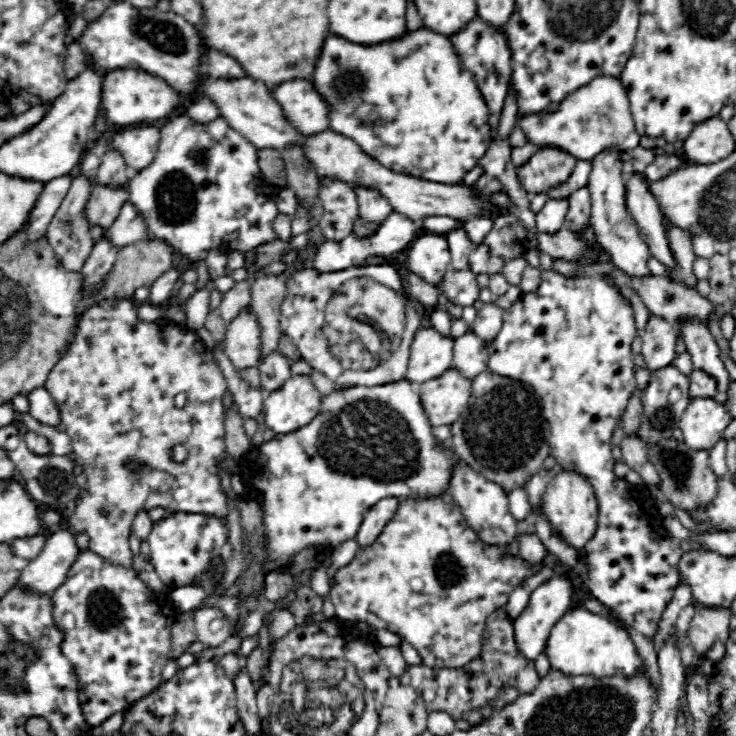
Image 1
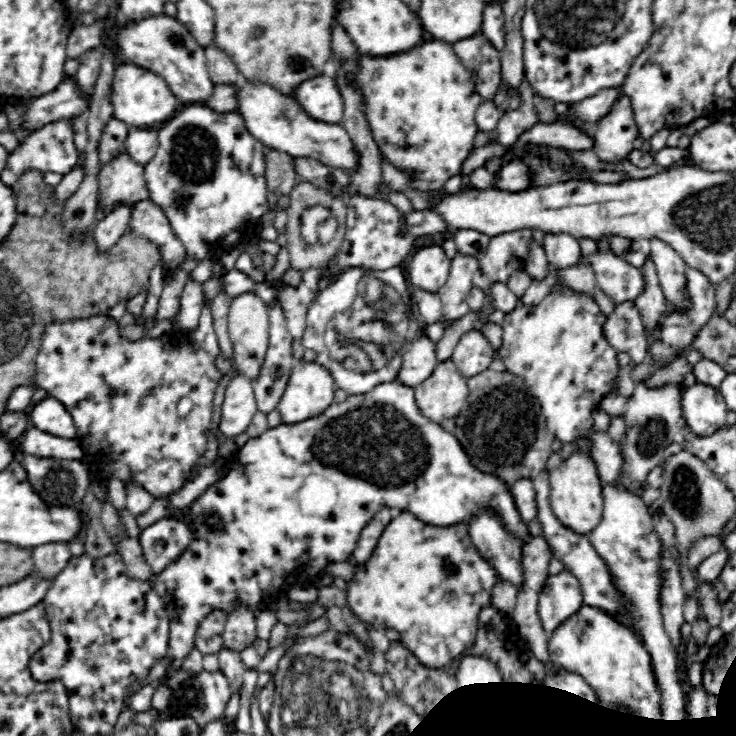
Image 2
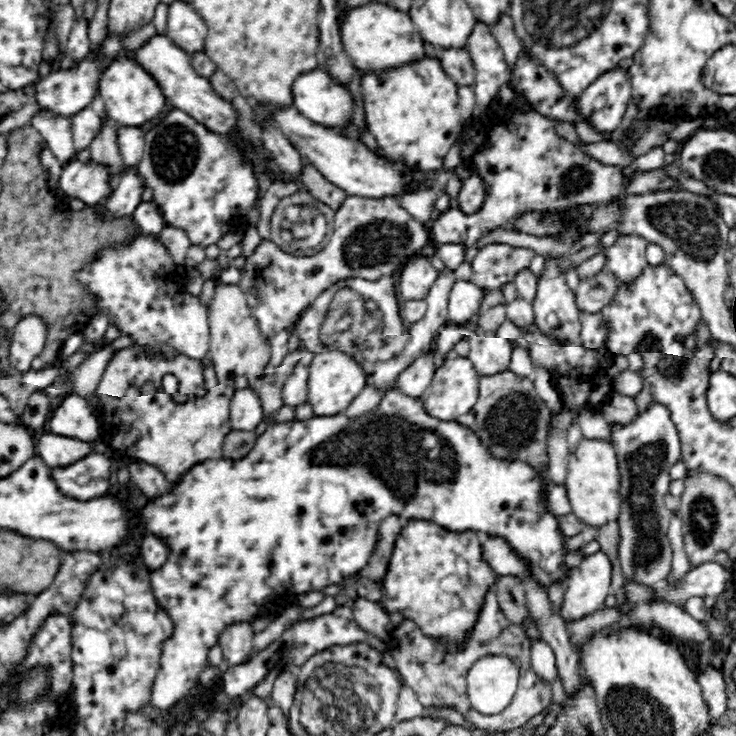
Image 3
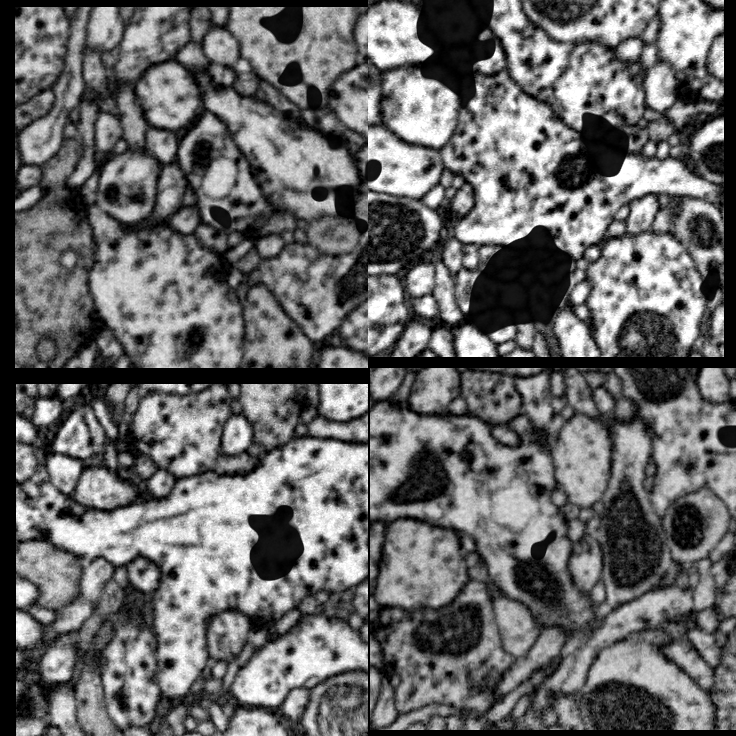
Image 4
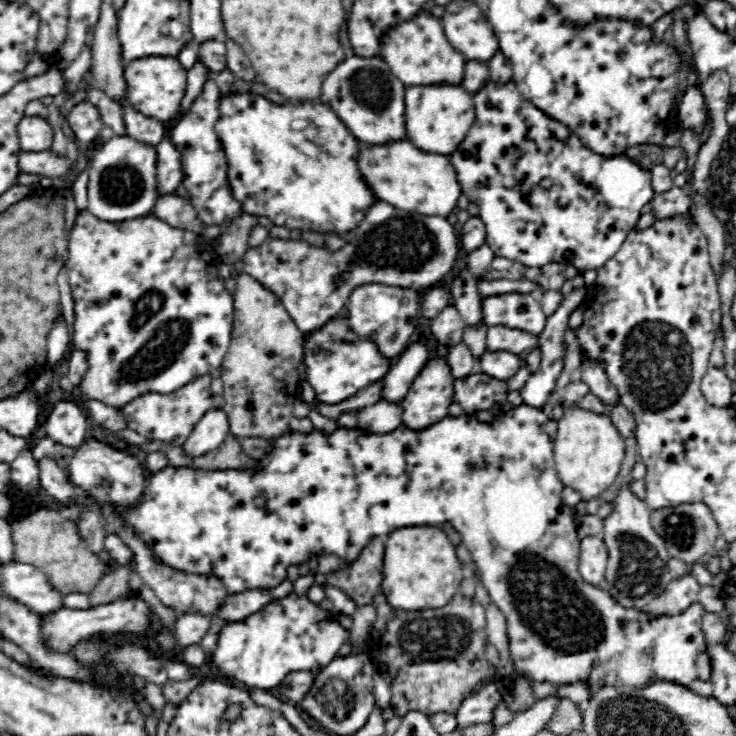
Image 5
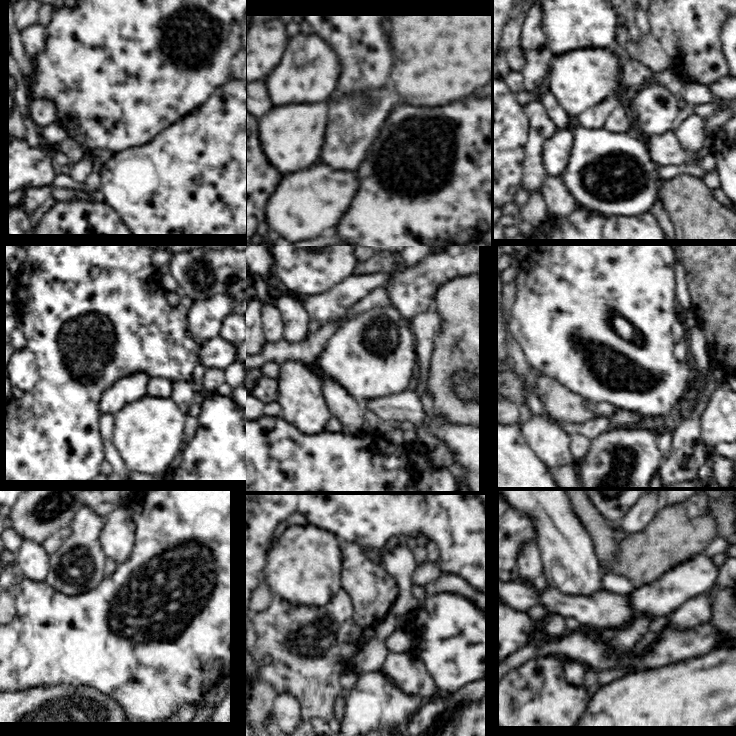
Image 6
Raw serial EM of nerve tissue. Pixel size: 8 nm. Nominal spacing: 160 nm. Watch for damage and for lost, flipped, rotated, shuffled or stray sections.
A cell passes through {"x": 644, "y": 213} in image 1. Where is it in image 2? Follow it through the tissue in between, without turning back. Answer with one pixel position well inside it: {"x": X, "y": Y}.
{"x": 670, "y": 265}

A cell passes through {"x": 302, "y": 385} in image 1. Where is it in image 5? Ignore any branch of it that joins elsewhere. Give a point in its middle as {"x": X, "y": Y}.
{"x": 339, "y": 364}

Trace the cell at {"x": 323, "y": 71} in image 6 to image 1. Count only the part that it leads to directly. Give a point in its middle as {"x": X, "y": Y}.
{"x": 369, "y": 12}

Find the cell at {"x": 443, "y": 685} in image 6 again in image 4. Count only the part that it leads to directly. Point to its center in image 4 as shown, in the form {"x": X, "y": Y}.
{"x": 319, "y": 647}

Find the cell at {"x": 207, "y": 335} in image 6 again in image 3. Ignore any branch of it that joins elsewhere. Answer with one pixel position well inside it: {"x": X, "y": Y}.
{"x": 465, "y": 299}

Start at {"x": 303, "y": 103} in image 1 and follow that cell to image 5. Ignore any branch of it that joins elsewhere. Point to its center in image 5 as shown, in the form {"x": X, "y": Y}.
{"x": 365, "y": 92}

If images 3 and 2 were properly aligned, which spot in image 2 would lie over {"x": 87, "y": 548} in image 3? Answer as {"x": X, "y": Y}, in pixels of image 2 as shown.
{"x": 72, "y": 548}

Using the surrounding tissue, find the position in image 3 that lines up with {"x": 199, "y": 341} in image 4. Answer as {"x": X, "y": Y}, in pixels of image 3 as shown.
{"x": 169, "y": 334}

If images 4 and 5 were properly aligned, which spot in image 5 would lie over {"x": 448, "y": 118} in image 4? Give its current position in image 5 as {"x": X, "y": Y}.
{"x": 460, "y": 129}

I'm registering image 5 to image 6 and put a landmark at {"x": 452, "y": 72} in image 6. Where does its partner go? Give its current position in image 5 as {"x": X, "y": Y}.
{"x": 284, "y": 57}

